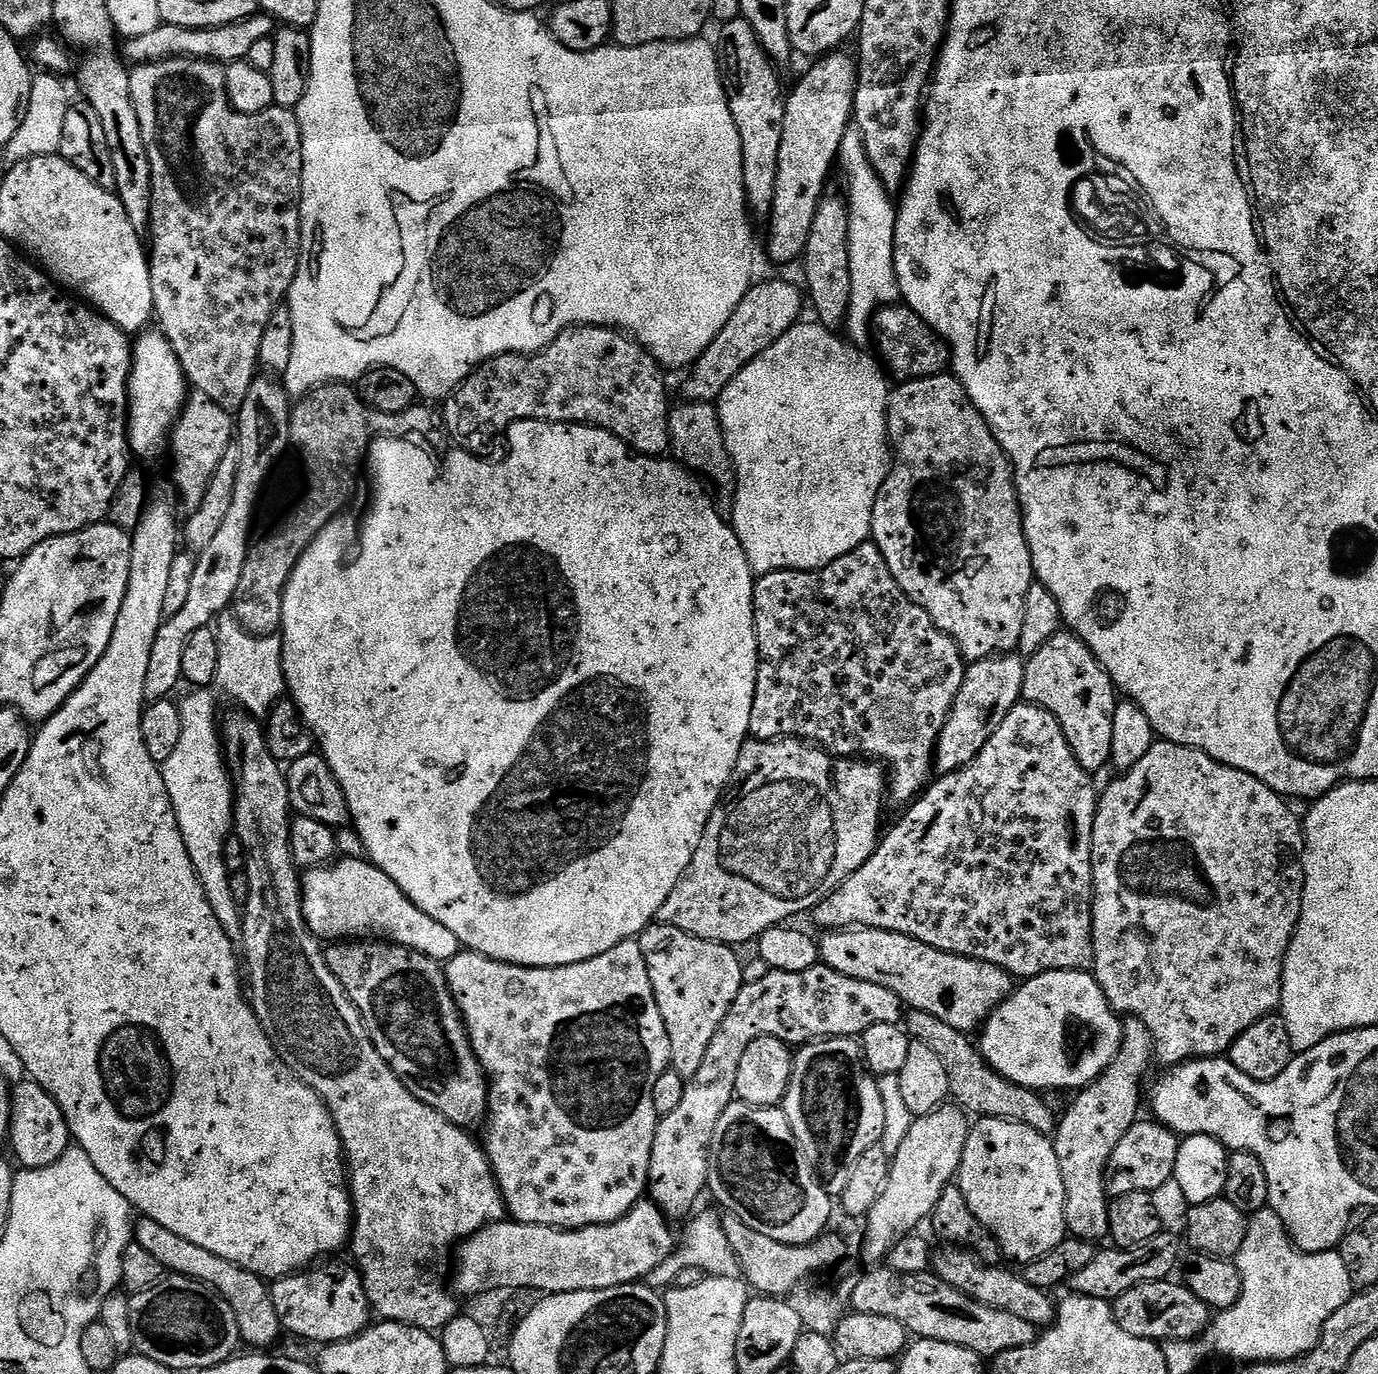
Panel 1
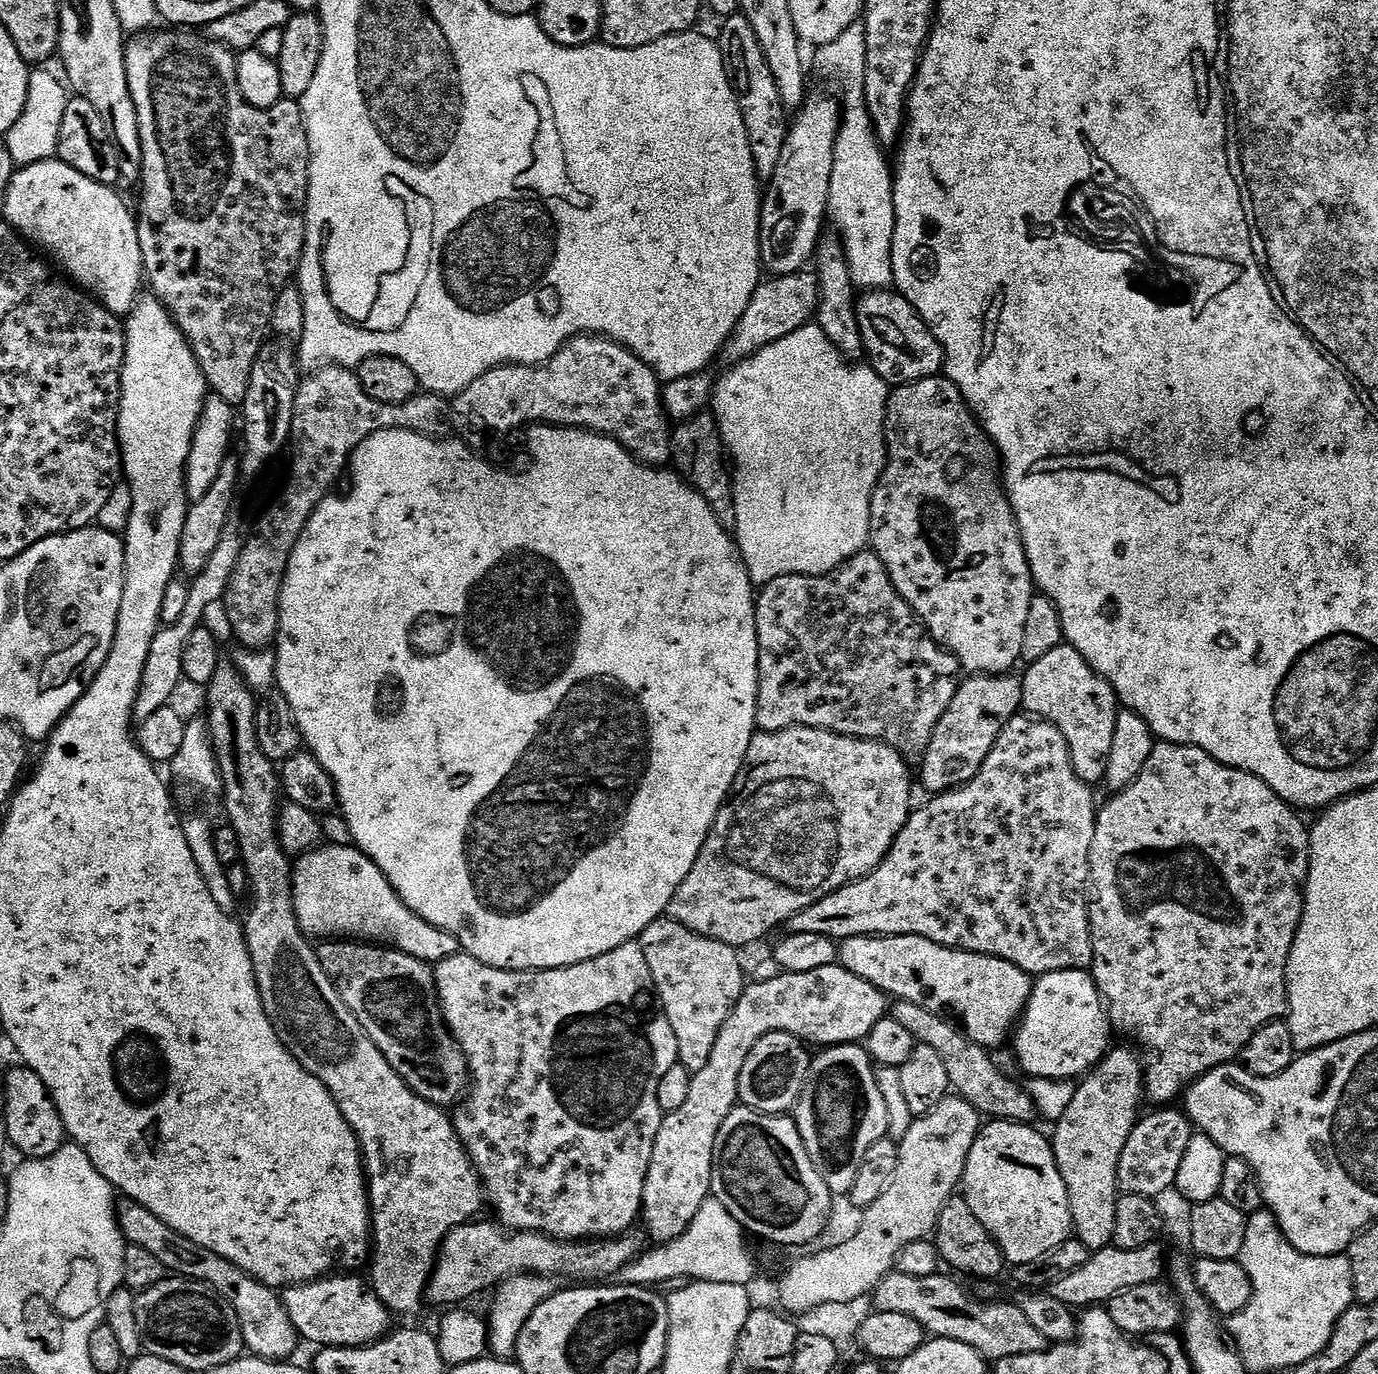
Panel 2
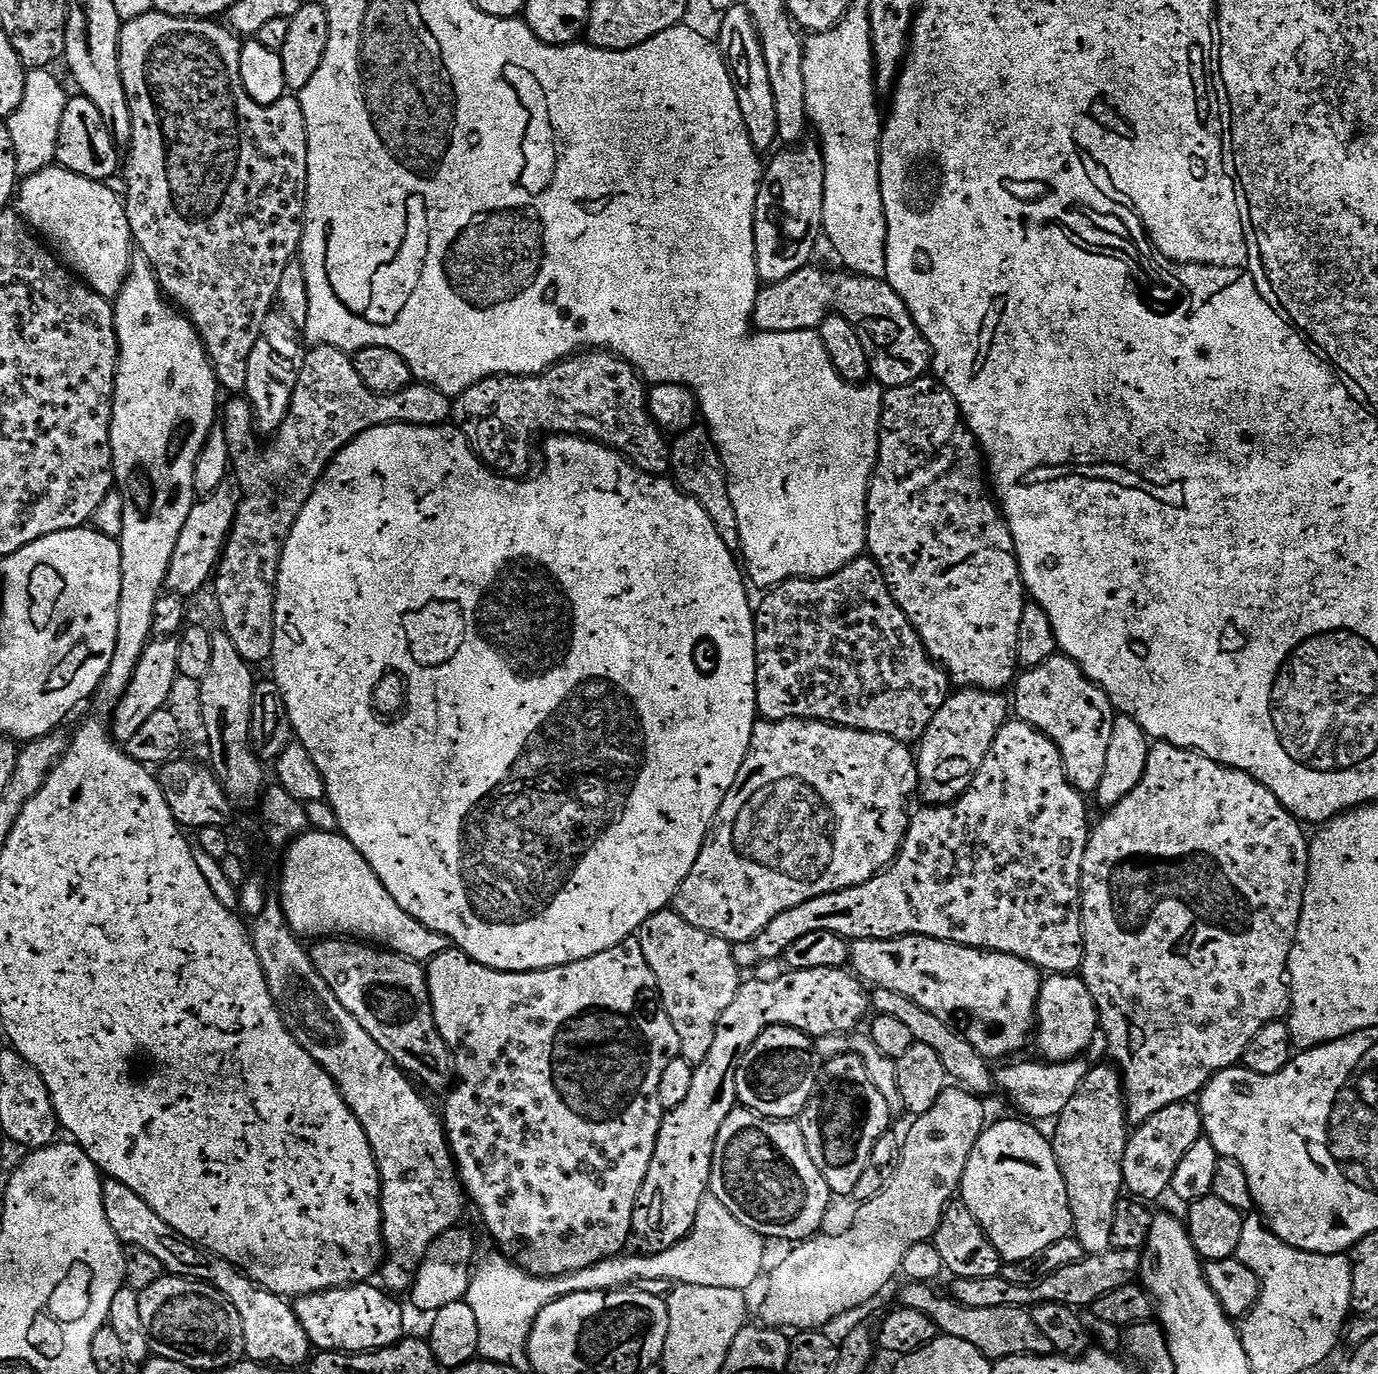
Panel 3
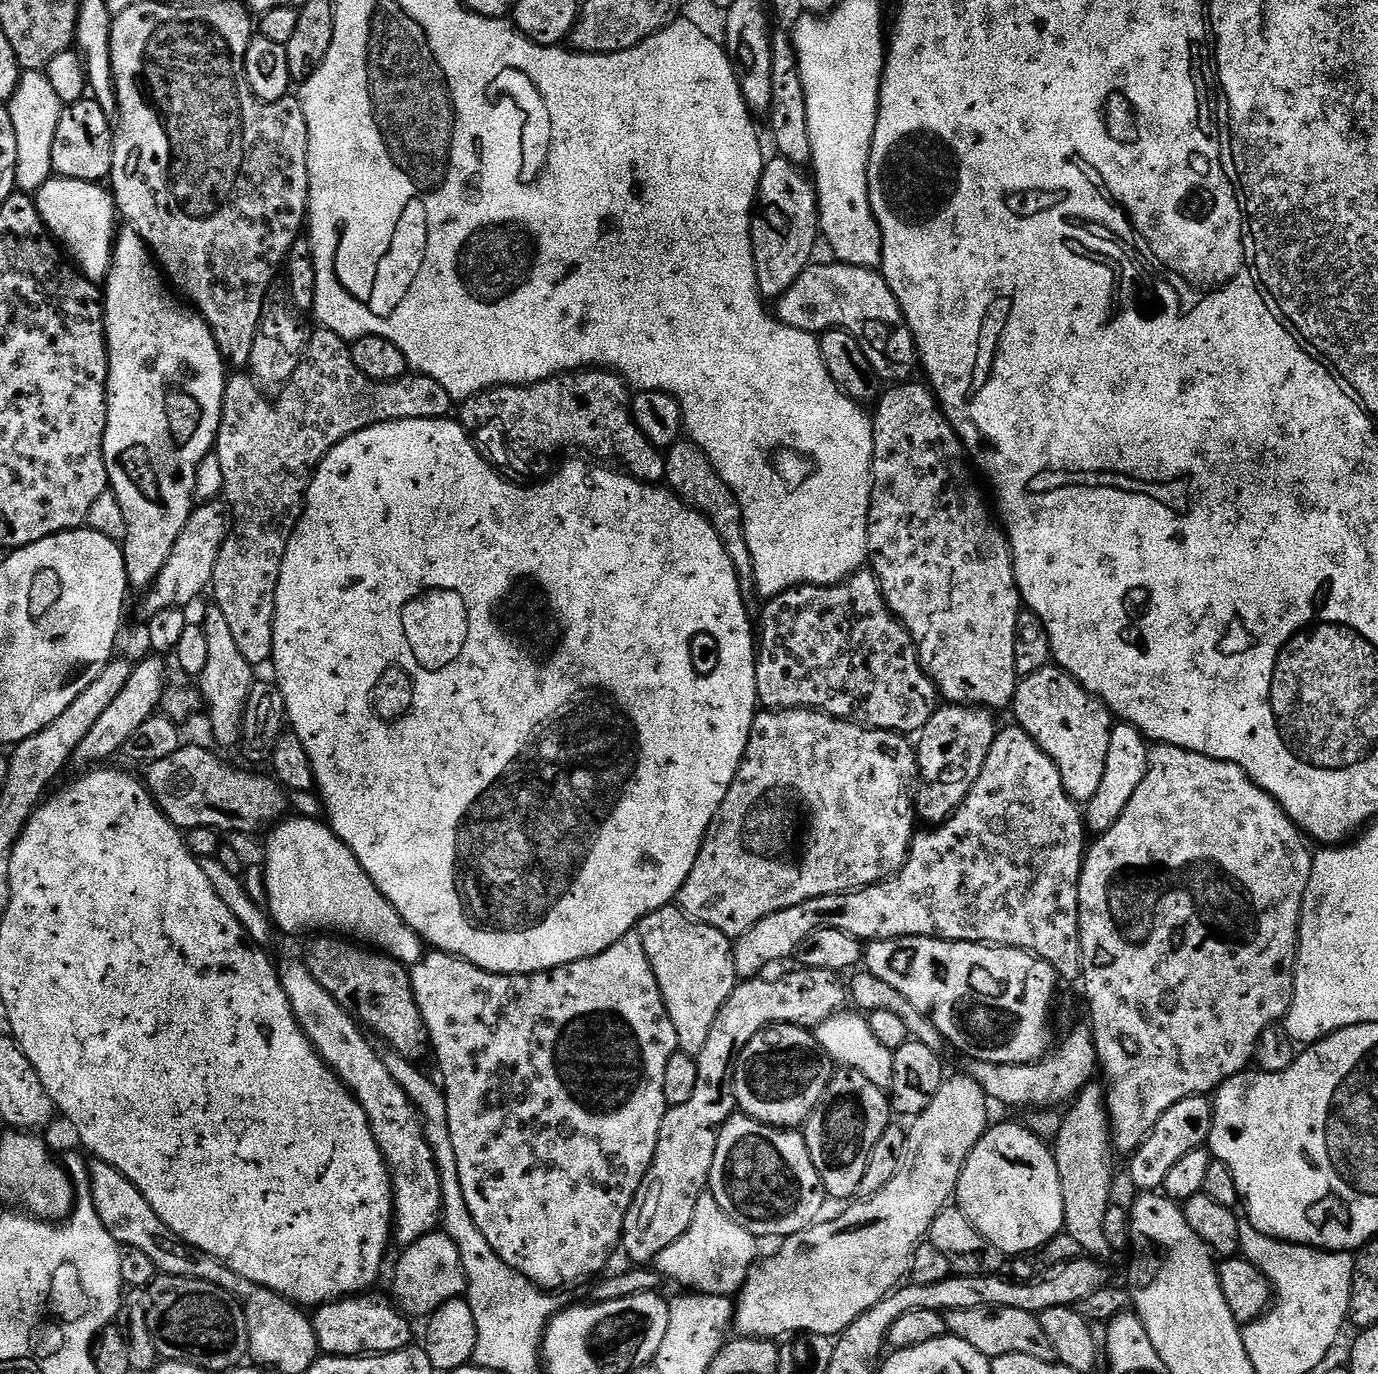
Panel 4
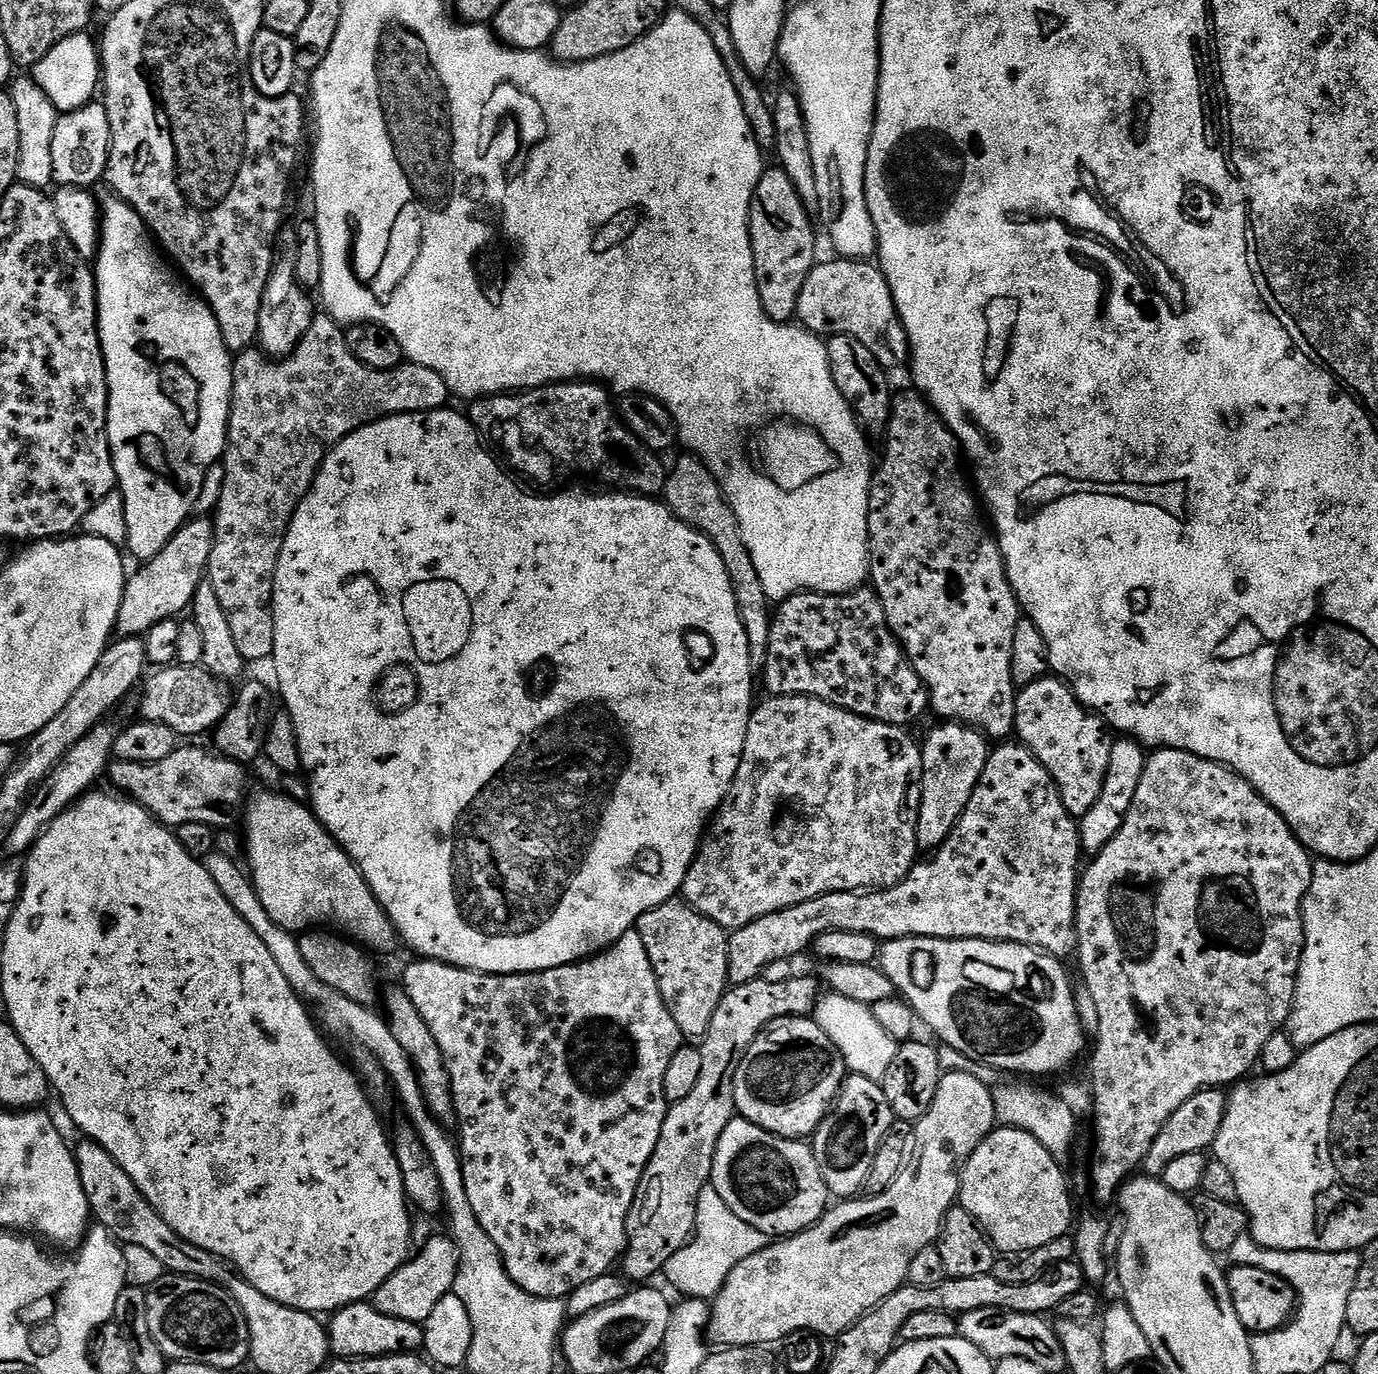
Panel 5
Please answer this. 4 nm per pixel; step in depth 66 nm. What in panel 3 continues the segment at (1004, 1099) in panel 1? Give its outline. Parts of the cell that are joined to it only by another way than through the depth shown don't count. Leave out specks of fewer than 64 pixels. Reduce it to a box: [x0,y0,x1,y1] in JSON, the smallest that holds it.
[870,988,994,1098]

